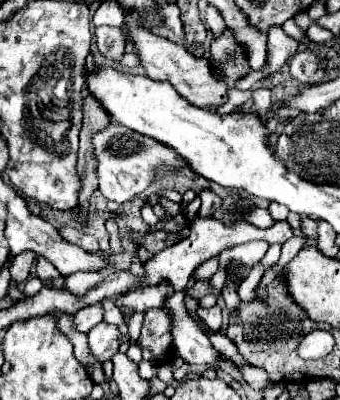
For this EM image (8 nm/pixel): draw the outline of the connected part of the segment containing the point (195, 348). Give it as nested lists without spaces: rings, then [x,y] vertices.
[[[175,292],[173,296],[169,296],[163,308],[171,316],[171,338],[175,354],[189,364],[213,364],[219,352],[211,346],[209,338],[189,316],[183,292]]]

